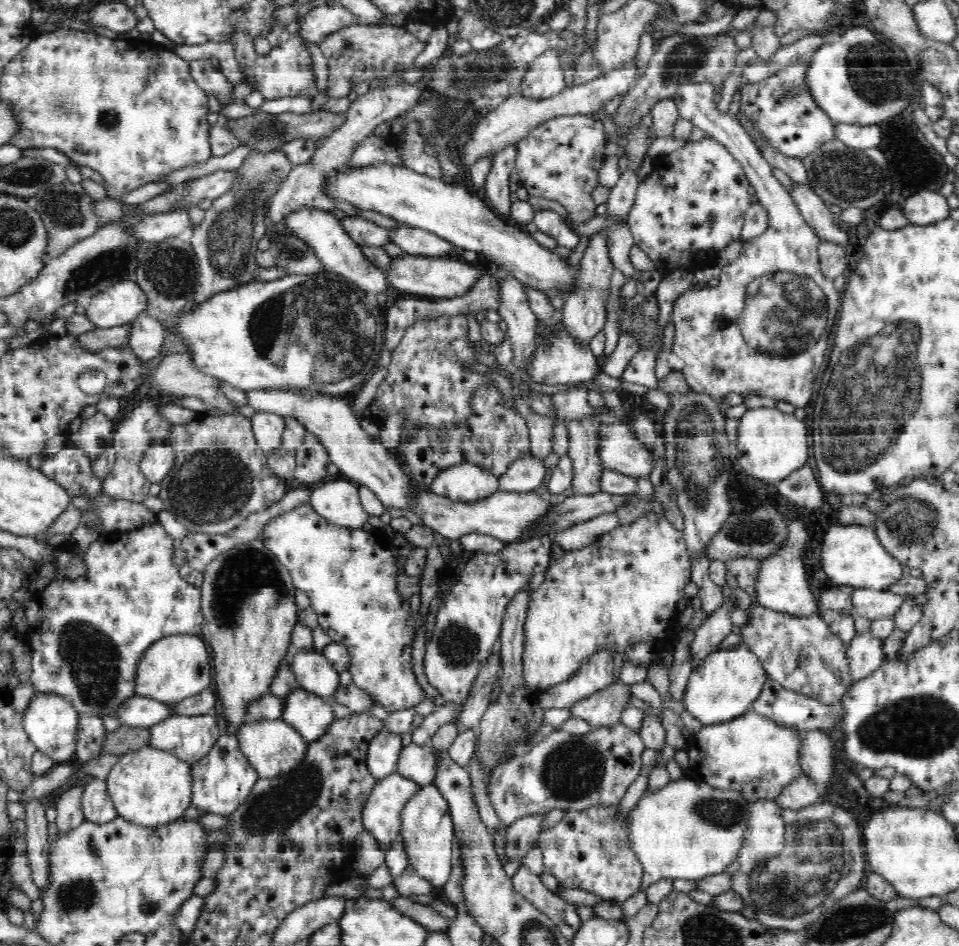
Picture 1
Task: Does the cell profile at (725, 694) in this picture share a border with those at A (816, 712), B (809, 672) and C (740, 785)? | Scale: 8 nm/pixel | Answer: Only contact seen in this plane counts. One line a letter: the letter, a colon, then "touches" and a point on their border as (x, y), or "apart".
A: touches (759, 693)
B: touches (757, 658)
C: touches (726, 721)

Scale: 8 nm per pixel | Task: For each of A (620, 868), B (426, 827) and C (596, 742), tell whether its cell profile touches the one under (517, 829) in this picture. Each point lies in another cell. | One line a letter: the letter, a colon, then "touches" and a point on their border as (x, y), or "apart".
A: touches (538, 839)
B: apart
C: touches (527, 815)

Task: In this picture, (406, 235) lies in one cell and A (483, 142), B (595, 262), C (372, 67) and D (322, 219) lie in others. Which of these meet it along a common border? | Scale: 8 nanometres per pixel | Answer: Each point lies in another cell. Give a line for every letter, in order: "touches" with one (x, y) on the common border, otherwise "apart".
A: apart
B: apart
C: apart
D: apart

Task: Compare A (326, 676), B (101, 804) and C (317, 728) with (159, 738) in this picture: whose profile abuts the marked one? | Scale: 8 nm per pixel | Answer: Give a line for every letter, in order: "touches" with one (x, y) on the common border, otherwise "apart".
A: apart
B: apart
C: apart

